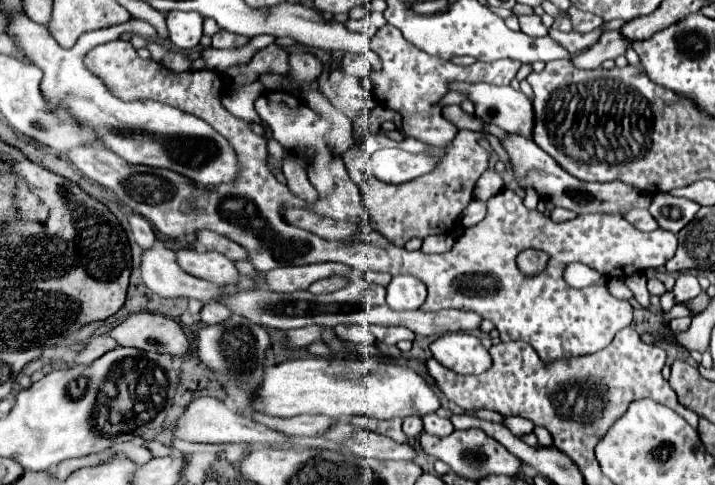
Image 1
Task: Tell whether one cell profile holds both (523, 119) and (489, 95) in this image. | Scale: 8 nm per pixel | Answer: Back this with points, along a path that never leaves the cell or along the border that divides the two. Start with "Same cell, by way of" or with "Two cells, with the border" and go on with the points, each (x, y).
Same cell, by way of (515, 114)

